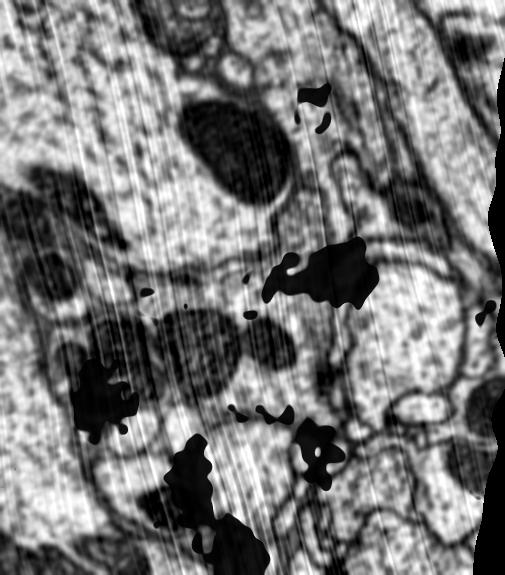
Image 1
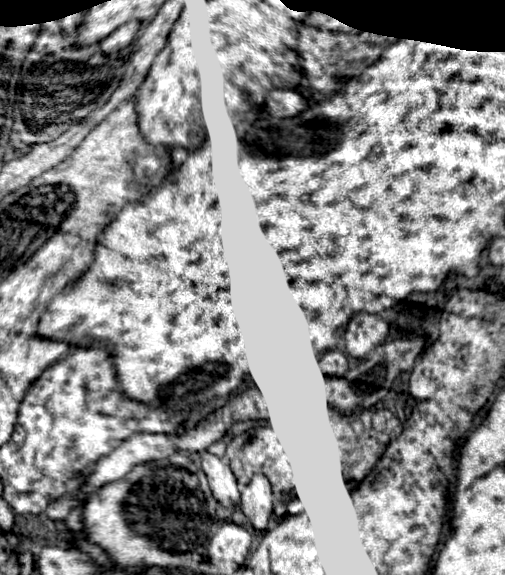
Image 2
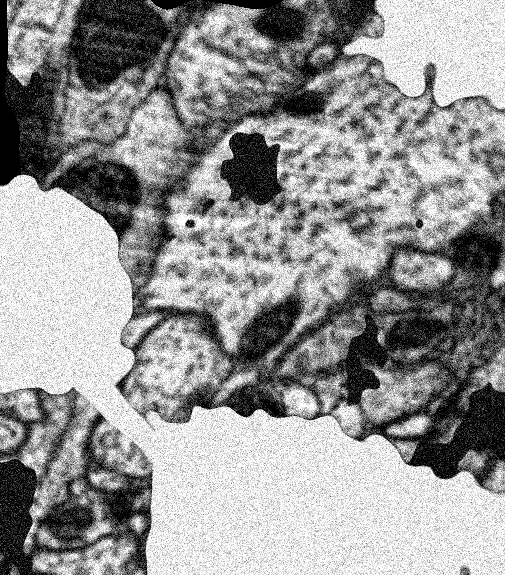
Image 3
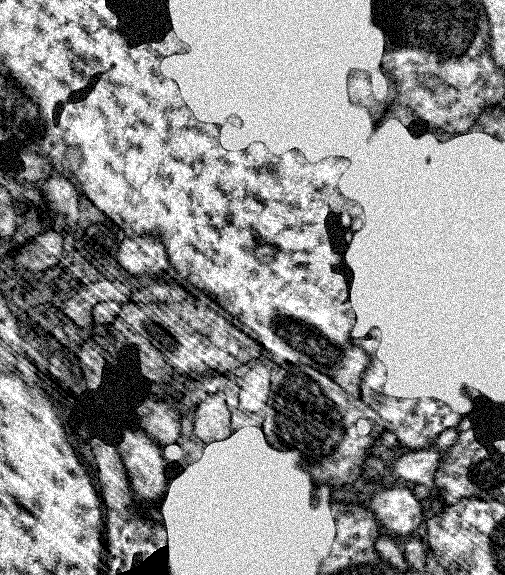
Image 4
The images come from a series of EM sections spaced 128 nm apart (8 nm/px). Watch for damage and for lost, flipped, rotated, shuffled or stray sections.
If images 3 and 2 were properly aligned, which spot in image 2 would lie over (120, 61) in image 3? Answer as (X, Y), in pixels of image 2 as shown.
(65, 114)

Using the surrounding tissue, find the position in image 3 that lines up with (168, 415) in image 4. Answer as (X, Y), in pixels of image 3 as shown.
(389, 411)

